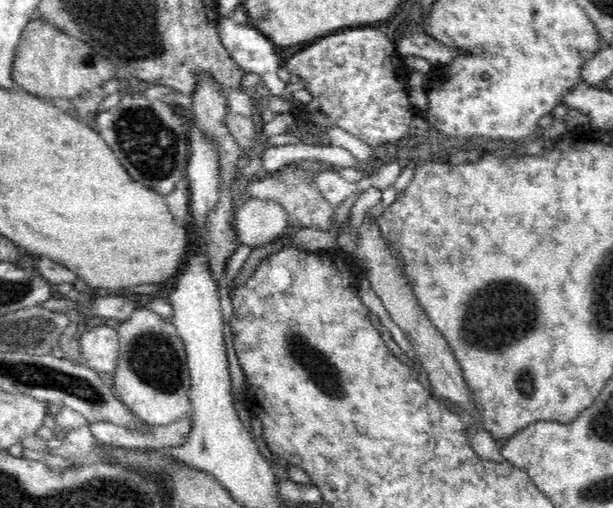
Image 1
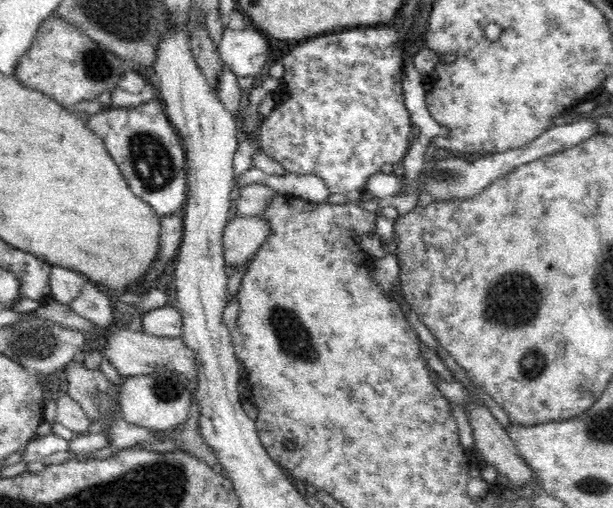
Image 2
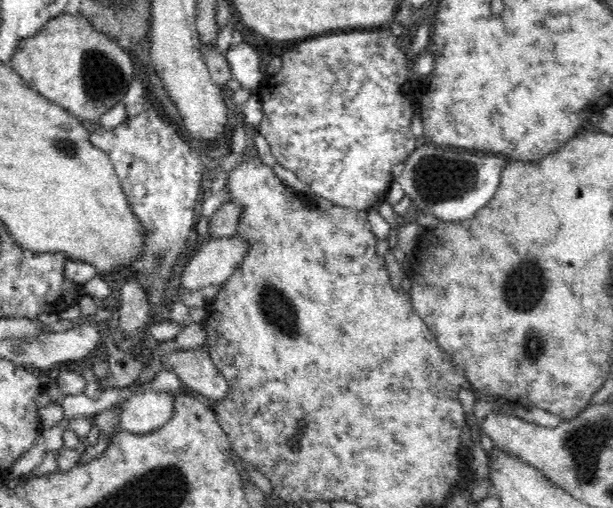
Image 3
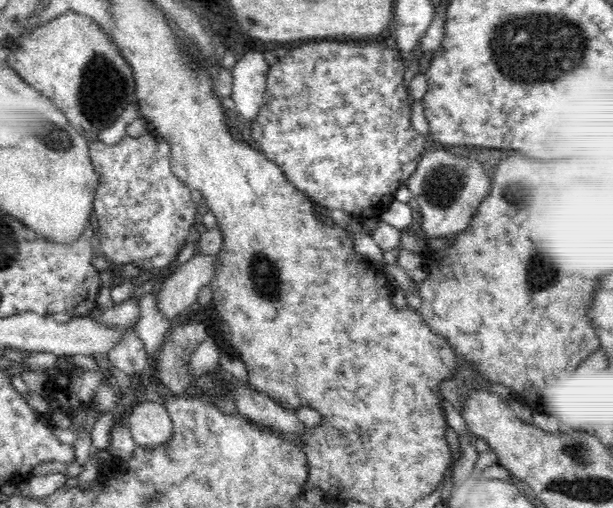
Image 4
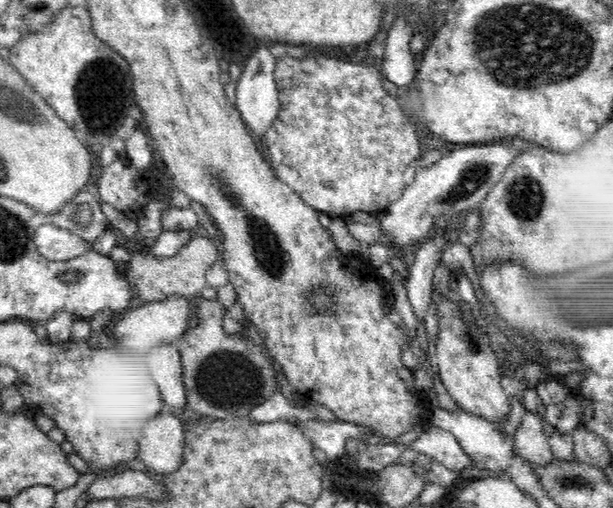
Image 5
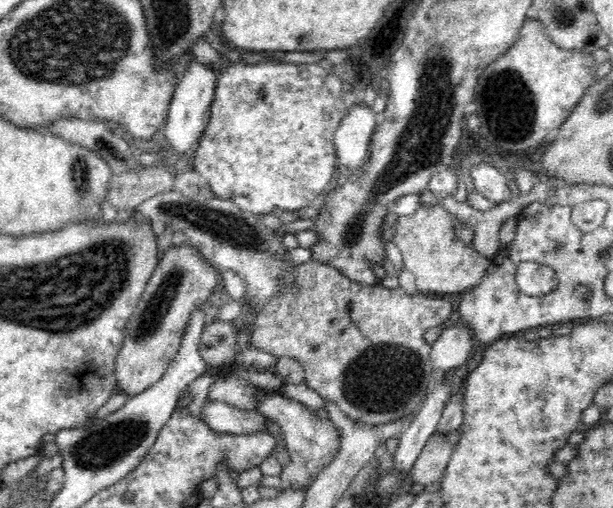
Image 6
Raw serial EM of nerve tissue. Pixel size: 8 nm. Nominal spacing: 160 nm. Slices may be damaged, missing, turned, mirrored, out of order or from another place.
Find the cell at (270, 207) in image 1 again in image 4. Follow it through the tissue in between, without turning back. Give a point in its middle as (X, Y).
(179, 292)

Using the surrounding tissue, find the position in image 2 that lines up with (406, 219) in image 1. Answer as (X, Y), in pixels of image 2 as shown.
(405, 221)

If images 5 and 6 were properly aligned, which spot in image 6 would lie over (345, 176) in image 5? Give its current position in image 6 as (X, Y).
(266, 178)

